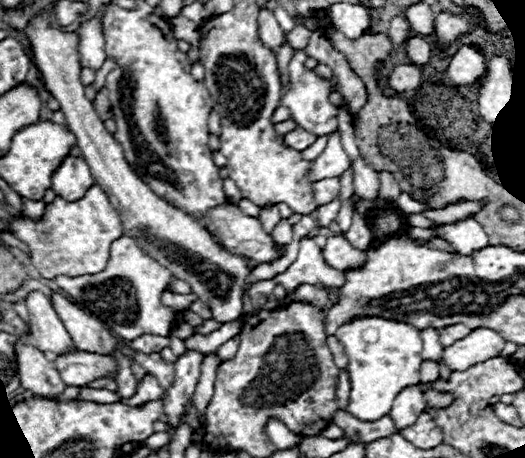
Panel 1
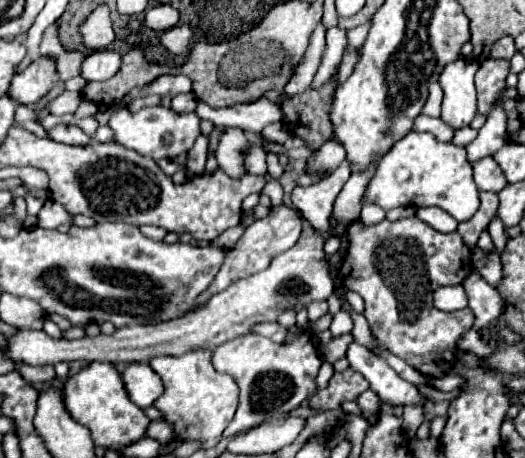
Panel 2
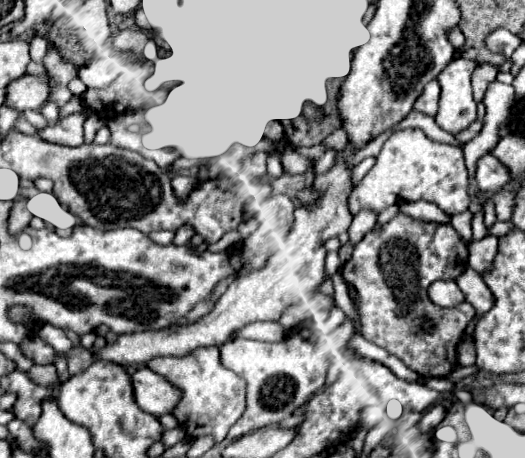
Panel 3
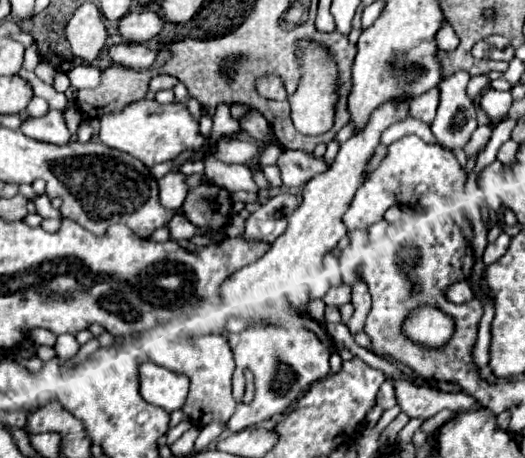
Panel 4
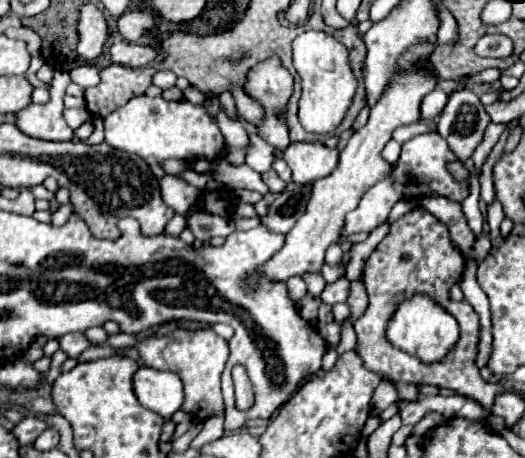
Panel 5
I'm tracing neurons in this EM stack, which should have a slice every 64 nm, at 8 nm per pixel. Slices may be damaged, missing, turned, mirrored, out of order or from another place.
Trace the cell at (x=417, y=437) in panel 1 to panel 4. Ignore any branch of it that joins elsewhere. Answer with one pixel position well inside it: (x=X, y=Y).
(x=507, y=152)

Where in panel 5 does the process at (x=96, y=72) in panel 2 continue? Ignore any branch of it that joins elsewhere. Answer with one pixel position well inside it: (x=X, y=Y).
(x=85, y=76)

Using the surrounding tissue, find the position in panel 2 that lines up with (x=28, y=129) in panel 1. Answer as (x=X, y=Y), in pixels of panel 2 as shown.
(x=76, y=402)

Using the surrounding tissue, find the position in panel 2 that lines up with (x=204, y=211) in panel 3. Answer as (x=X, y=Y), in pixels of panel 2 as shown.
(x=201, y=207)

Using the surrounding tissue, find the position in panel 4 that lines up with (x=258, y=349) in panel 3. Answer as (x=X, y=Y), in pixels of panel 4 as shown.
(x=261, y=342)

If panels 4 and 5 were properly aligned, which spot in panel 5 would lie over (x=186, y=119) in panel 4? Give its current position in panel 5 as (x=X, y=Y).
(x=192, y=116)

